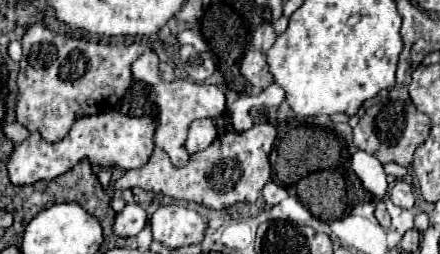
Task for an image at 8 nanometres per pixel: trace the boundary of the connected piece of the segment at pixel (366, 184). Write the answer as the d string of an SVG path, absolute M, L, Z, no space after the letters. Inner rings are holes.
M357 150L351 156L351 168L359 176L363 188L367 192L371 192L377 198L387 196L387 192L389 192L387 190L387 174L383 172L383 166L375 156L371 156L363 150Z

